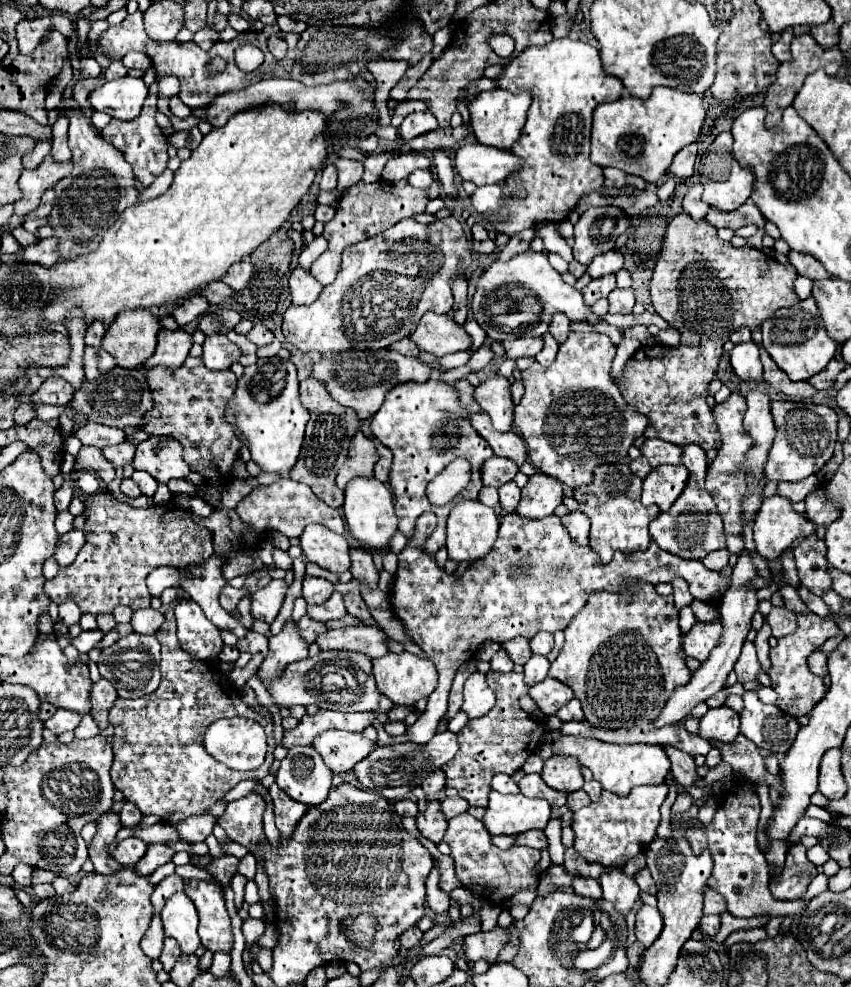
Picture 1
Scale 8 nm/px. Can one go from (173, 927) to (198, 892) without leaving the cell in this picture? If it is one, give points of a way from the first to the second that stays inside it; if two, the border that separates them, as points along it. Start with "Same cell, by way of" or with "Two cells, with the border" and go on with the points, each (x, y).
Two cells, with the border (183, 892), (194, 902), (194, 905), (196, 906), (196, 911), (198, 912), (199, 917), (198, 933), (199, 938), (201, 939), (201, 945)

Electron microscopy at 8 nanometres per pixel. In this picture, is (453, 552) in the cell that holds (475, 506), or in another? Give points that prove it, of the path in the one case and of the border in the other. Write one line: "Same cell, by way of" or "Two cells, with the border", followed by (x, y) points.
Same cell, by way of (464, 533), (453, 544)

